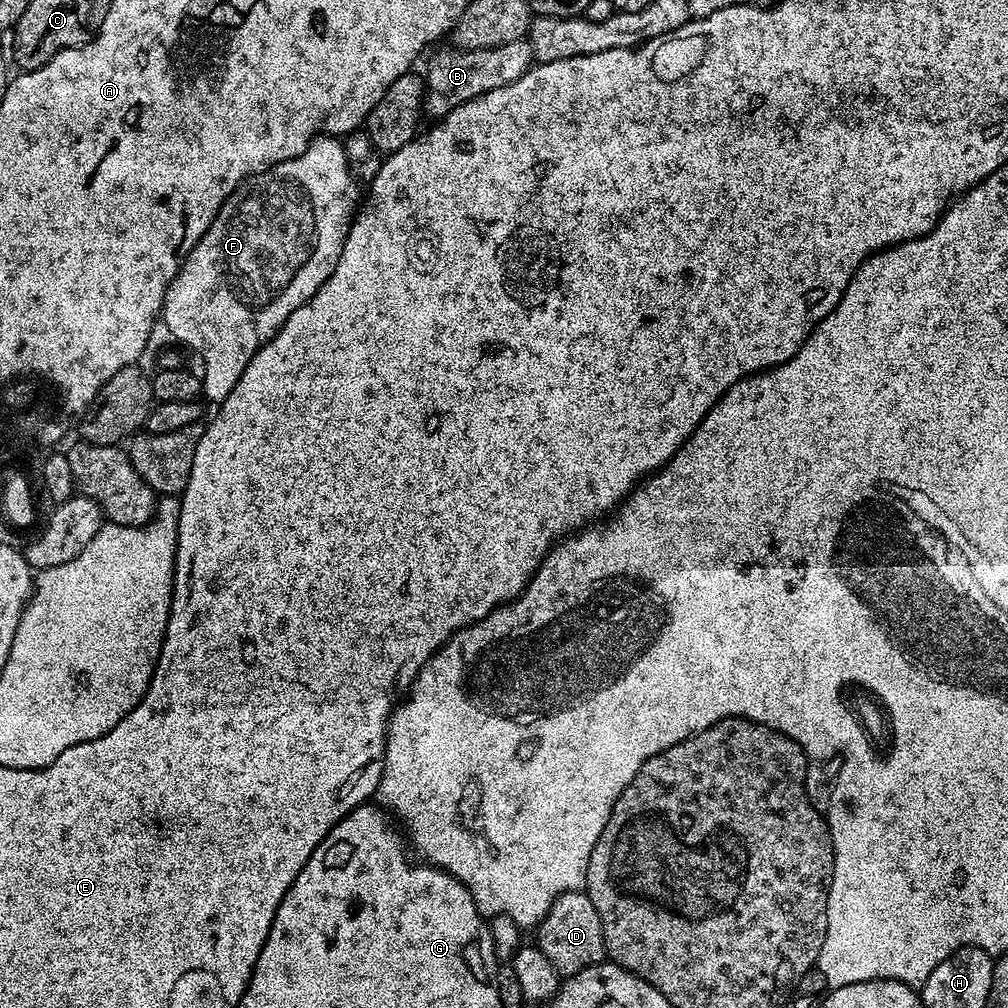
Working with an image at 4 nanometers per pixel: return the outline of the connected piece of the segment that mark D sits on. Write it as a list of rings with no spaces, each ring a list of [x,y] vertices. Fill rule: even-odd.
[[[587,891],[563,892],[550,906],[543,920],[536,925],[534,935],[535,946],[565,977],[573,976],[595,964],[605,963],[606,942],[602,934],[602,918],[598,918],[598,910],[594,910],[594,902],[590,902]]]

